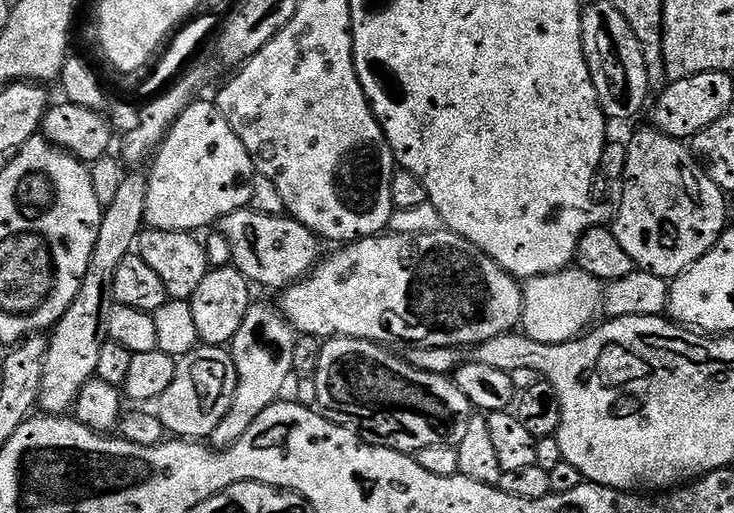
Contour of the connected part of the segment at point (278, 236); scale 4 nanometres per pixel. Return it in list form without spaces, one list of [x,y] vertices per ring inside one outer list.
[[[251,207],[240,208],[219,221],[218,229],[232,251],[231,263],[247,281],[264,288],[283,290],[303,280],[321,259],[321,241],[309,228],[287,215],[267,216],[264,212],[252,211]]]

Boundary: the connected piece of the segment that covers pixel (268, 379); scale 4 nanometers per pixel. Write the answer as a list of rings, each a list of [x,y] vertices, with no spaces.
[[[258,302],[251,303],[239,330],[231,340],[230,362],[235,366],[236,393],[226,418],[222,418],[222,422],[218,422],[212,431],[210,444],[213,449],[233,448],[242,434],[254,426],[258,414],[281,399],[280,391],[294,368],[295,331],[283,315],[275,307],[272,308]]]

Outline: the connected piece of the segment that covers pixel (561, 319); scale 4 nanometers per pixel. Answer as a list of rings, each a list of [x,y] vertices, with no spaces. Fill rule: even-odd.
[[[569,266],[563,272],[535,276],[523,285],[522,291],[524,293],[523,335],[527,339],[543,344],[569,344],[593,323],[591,320],[595,318],[596,311],[599,313],[602,308],[601,281],[575,266]]]

